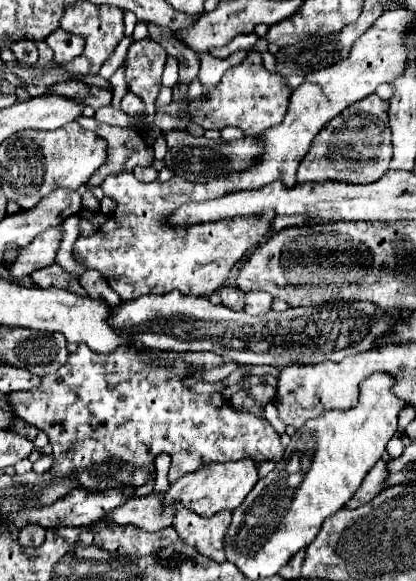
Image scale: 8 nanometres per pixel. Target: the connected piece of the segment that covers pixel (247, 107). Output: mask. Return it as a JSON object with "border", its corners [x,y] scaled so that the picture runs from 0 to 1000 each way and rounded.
{"border":[[[603,86],[584,110],[550,117],[522,151],[498,165],[483,165],[478,172],[464,172],[454,179],[454,189],[464,210],[483,213],[493,224],[570,217],[599,234],[623,234],[632,224],[666,217],[680,207],[695,182],[695,162],[700,151],[685,145],[685,138],[671,127],[647,124],[627,110],[627,93],[618,86]]]}

